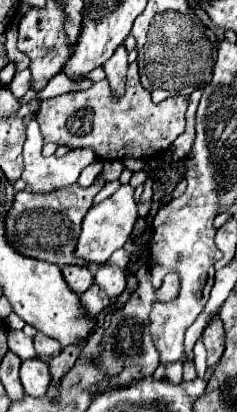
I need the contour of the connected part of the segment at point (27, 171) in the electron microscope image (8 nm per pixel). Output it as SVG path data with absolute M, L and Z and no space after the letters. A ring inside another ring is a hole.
M29 115L23 121L27 123L27 141L25 141L25 149L23 149L25 169L23 169L21 179L27 183L27 189L31 189L33 193L51 193L55 189L63 189L67 185L73 185L79 179L79 173L83 171L83 167L87 167L95 161L95 151L91 151L91 149L73 149L65 157L55 157L55 155L43 157L41 155L43 137L41 137L39 125L35 123L35 115Z

